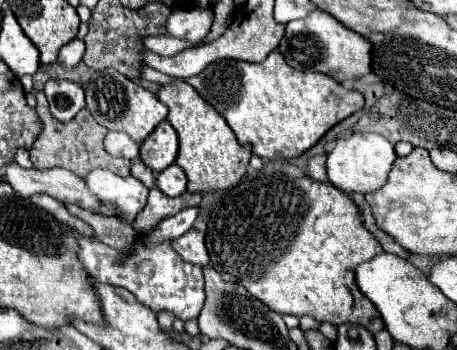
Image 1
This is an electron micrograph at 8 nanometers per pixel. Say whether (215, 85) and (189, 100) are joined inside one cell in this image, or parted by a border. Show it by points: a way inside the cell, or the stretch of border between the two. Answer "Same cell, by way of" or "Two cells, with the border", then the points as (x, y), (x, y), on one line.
Two cells, with the border (186, 80), (224, 117), (234, 132), (238, 143), (240, 145), (250, 144), (252, 146), (253, 154)

